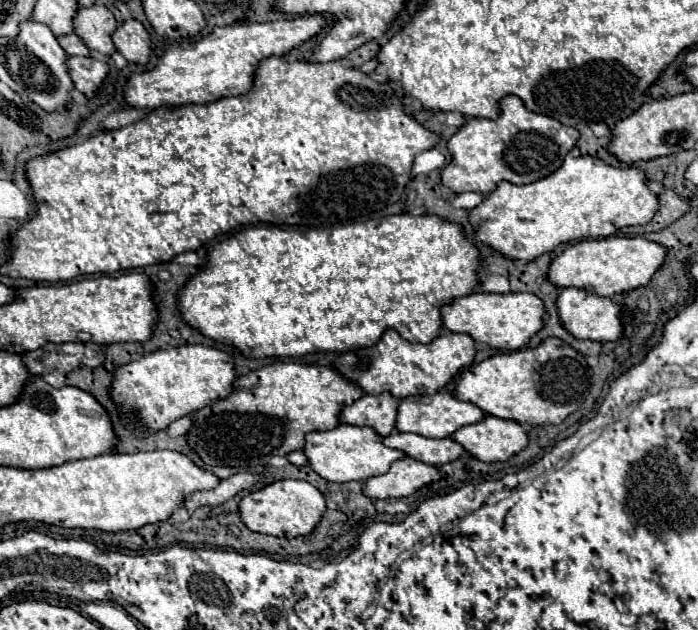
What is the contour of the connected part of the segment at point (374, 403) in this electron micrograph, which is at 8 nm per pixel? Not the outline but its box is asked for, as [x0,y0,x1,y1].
[339,393,397,437]

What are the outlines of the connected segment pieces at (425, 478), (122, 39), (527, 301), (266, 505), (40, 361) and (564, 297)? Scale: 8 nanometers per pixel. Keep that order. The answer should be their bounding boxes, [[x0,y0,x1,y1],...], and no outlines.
[[363,457,439,499],[111,19,149,65],[441,292,543,351],[239,479,325,535],[21,343,103,375],[557,287,623,343]]

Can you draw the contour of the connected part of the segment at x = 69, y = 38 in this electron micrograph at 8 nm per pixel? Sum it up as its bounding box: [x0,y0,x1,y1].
[59,33,89,55]

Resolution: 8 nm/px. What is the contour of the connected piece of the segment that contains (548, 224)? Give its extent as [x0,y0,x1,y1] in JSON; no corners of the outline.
[469,155,657,261]

